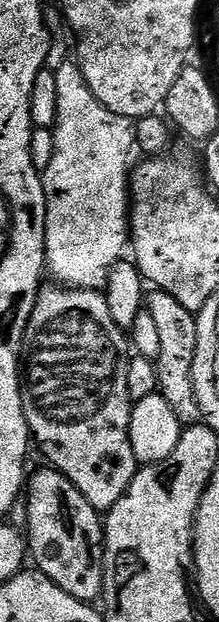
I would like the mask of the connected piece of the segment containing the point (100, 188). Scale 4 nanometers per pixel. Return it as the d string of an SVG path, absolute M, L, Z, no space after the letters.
M75 60L68 61L65 65L55 66L54 72L58 79L58 119L54 130L54 159L50 159L50 167L42 170L44 178L44 194L46 195L46 243L44 252L46 254L46 269L49 274L53 273L59 284L70 289L95 289L103 290L108 283L111 269L125 256L130 245L130 164L128 160L132 157L132 151L137 148L137 130L134 128L133 118L114 115L90 91L86 79L82 75L79 64Z

